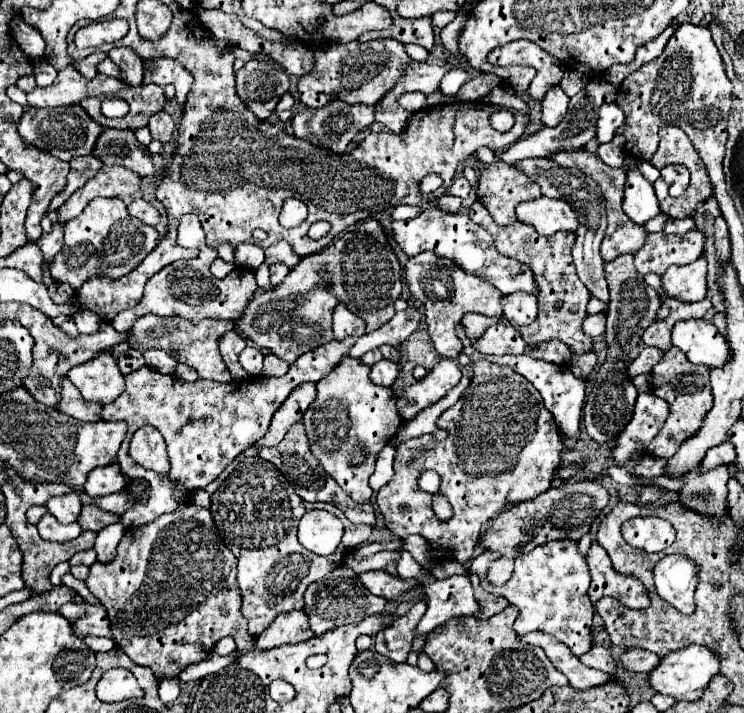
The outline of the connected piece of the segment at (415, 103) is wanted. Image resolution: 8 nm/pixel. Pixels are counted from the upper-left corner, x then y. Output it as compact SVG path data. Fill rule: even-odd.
M407 92L403 96L399 96L399 106L403 106L407 112L417 112L421 108L427 108L427 96L423 92Z

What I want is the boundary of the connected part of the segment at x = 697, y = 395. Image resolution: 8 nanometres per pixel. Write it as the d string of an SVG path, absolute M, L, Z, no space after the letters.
M671 346L665 352L663 360L653 366L651 376L653 376L653 382L651 382L653 394L665 398L671 404L671 412L669 412L667 422L659 430L659 434L649 442L647 454L667 460L675 454L675 450L681 446L683 440L687 440L689 436L693 436L697 432L701 418L711 410L713 394L711 394L711 386L709 386L709 368L703 364L691 364L687 360L687 356L683 352L679 352L679 348Z

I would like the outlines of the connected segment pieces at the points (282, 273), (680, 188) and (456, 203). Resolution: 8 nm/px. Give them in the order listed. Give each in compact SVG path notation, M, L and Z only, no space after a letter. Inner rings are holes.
M273 264L271 266L271 286L279 286L287 274L289 274L289 268L287 266Z
M675 164L665 166L661 170L661 176L669 184L671 196L681 196L689 186L689 170L685 166L675 166Z
M445 194L445 196L441 196L439 200L437 200L437 204L439 204L439 208L441 210L445 210L445 212L459 212L461 210L461 198L455 198L455 196L451 196L451 194Z

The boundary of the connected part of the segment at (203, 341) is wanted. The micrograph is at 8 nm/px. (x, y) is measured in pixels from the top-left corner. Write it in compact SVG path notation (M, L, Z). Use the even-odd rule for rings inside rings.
M145 314L131 328L127 342L133 348L153 348L153 346L161 348L177 362L183 362L183 364L191 366L193 370L197 370L199 378L207 378L207 380L215 380L215 382L231 382L233 378L231 378L231 374L227 374L227 366L223 366L223 358L219 358L219 338L233 328L235 328L235 324L227 322L227 320L209 320L207 318L207 320L193 324L191 320L179 318L179 316L161 318L155 314Z

